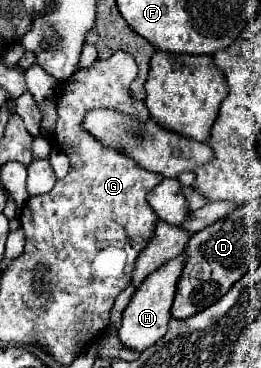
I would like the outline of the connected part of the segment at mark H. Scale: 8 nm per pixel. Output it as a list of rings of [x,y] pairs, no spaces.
[[[184,252],[178,254],[176,258],[164,262],[156,272],[152,272],[142,284],[140,288],[134,292],[130,304],[126,306],[124,314],[122,314],[122,326],[118,330],[118,336],[122,340],[124,346],[128,346],[130,350],[144,350],[150,348],[152,344],[156,344],[164,332],[168,330],[168,320],[170,320],[170,306],[174,300],[174,292],[176,292],[176,284],[180,278],[180,272],[184,268],[186,256]]]

